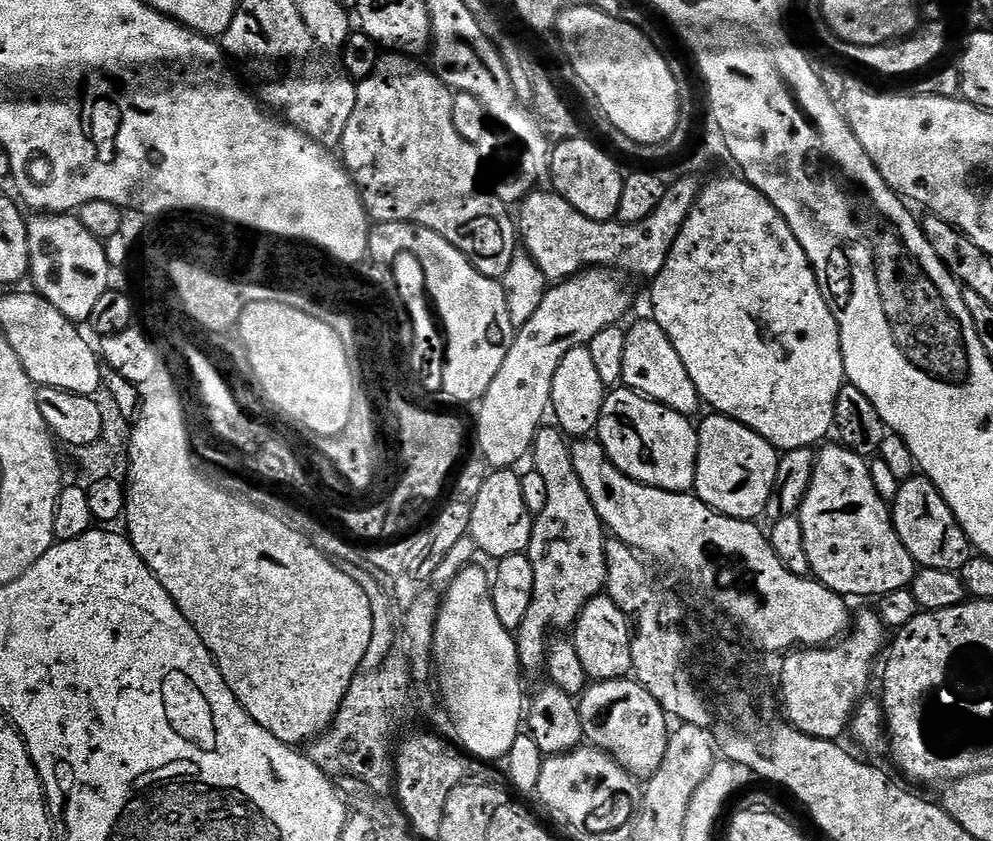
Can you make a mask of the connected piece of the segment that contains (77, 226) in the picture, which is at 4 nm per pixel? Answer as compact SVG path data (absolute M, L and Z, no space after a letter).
M36 214L28 220L28 241L30 242L30 280L33 280L35 291L49 300L56 309L73 322L87 322L94 314L94 306L102 294L110 291L108 274L110 267L104 244L82 222L72 214Z

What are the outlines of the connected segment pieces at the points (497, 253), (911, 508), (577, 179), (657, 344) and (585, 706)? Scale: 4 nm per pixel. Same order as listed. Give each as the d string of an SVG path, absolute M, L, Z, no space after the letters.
M384 54L371 74L357 83L354 114L350 114L350 122L346 122L346 130L338 145L343 167L347 168L360 191L364 209L373 221L426 226L426 230L442 234L450 246L458 246L483 276L500 280L518 253L517 221L513 213L512 216L508 213L511 212L509 205L502 203L482 183L475 144L466 142L466 138L454 130L454 118L450 115L452 89L420 63L419 59L410 56Z
M917 474L901 483L897 496L890 503L892 525L902 538L902 546L910 550L920 568L933 568L959 573L974 555L974 549L968 542L968 535L956 521L946 498L934 486L928 476Z
M584 139L561 140L555 145L556 149L552 152L551 187L559 196L566 198L566 202L570 202L570 206L574 206L574 210L586 214L586 218L611 221L618 210L618 201L622 199L625 173L620 172L619 166L598 145L591 144L590 141Z
M651 318L640 320L631 329L625 331L626 350L622 357L622 384L634 392L640 393L647 400L658 402L678 414L692 418L702 408L702 401L694 382L690 382L690 374L686 374L686 366L682 366L682 358L678 358L678 350L666 338L666 330L658 326Z
M635 678L597 680L589 683L583 695L579 697L578 707L585 741L593 748L609 752L627 772L632 773L633 777L647 778L654 774L654 770L658 770L658 766L662 766L670 735L670 717L656 701L654 694L650 694L650 690L642 687Z

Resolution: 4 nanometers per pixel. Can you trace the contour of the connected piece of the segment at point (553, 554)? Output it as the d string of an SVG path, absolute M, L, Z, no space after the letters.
M542 426L532 443L535 472L546 482L546 510L535 513L532 537L527 550L534 566L534 598L522 626L518 629L517 647L528 654L537 632L554 628L571 629L582 614L586 602L601 595L608 583L608 563L604 541L606 529L590 502L590 494L574 474L569 441L559 427Z

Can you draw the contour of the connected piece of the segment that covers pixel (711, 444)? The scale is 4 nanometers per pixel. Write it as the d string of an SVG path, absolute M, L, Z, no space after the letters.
M708 414L704 421L699 421L698 431L694 495L723 516L759 521L764 516L774 478L778 474L780 456L777 449L757 432L728 416Z

